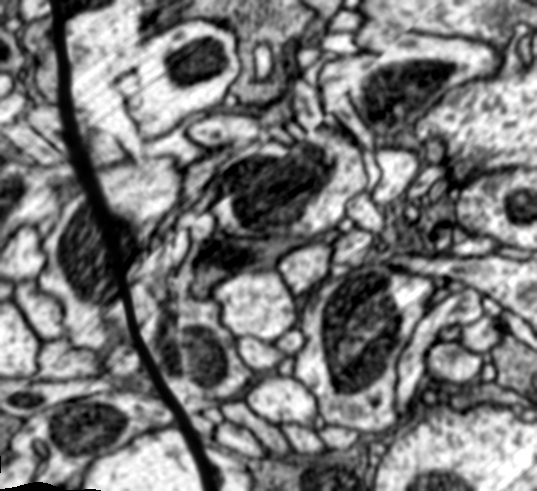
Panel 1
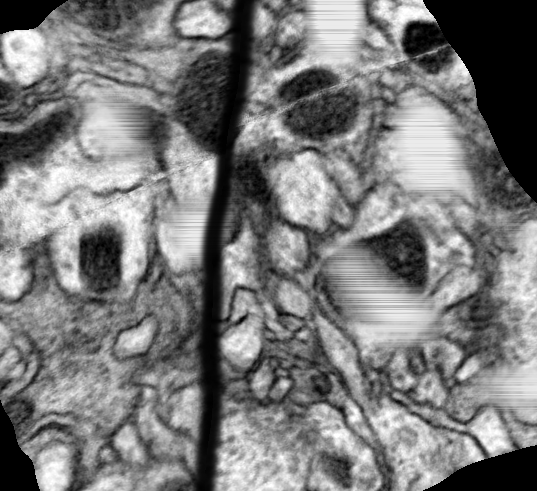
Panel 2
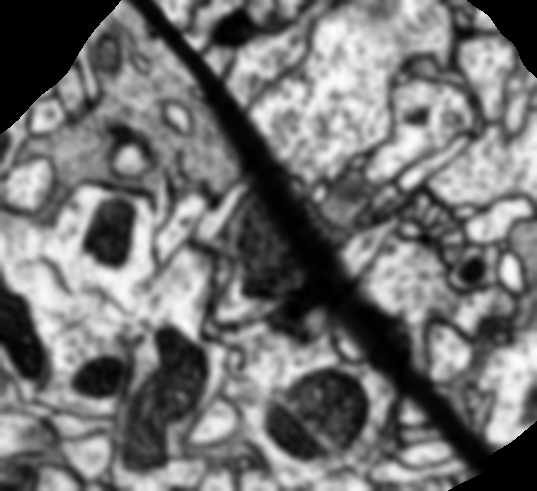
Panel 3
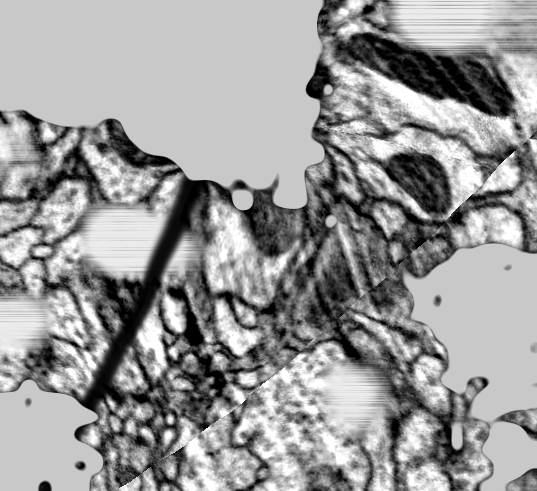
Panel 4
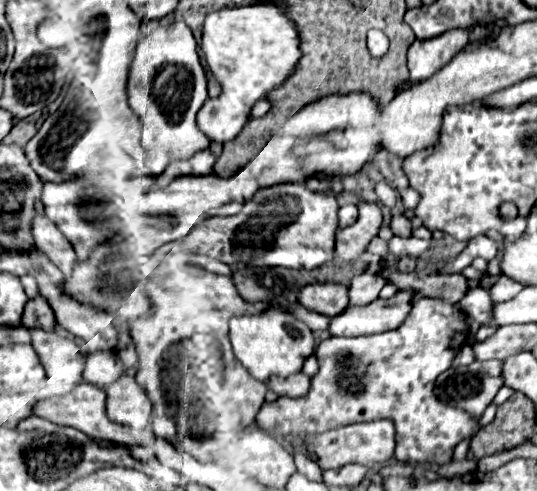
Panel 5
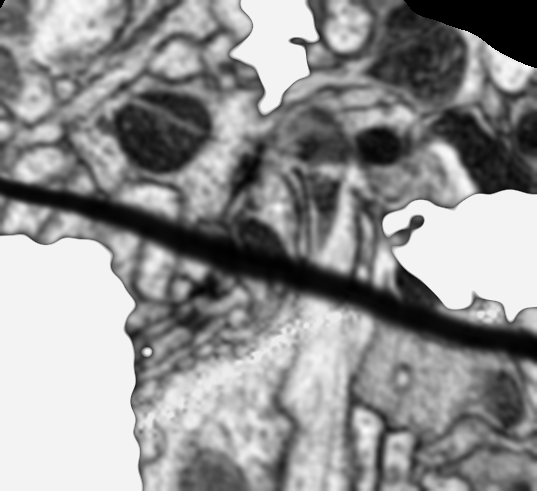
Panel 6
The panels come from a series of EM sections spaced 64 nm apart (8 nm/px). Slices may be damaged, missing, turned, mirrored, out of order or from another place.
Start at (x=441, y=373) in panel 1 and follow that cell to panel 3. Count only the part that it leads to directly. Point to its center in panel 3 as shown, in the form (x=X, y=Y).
(x=475, y=268)

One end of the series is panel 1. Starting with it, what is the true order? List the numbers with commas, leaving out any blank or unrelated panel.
1, 2, 3, 4, 5, 6

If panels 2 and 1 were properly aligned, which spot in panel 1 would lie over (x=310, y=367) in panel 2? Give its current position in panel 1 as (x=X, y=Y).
(x=423, y=231)

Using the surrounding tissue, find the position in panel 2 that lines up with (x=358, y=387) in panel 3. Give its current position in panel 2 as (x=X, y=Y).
(x=336, y=136)

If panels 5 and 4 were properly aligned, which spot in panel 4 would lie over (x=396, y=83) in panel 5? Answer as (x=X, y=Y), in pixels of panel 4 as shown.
(x=407, y=343)

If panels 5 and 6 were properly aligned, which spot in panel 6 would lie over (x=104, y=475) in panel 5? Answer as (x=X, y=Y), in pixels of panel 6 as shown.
(x=124, y=7)

